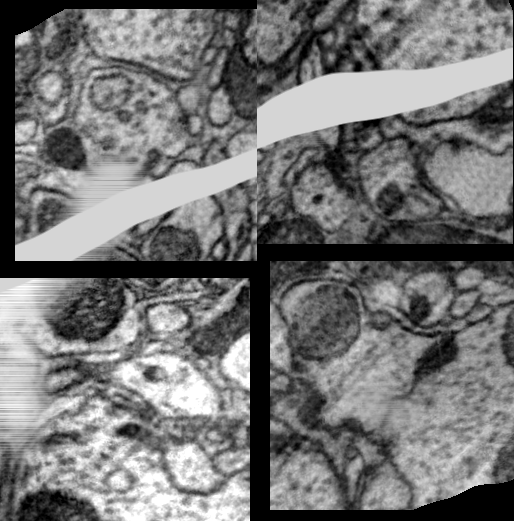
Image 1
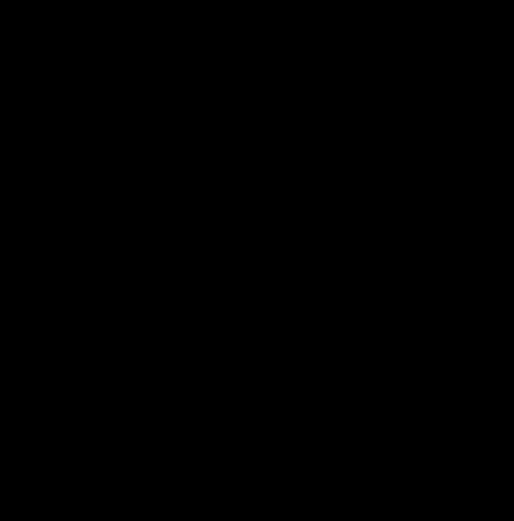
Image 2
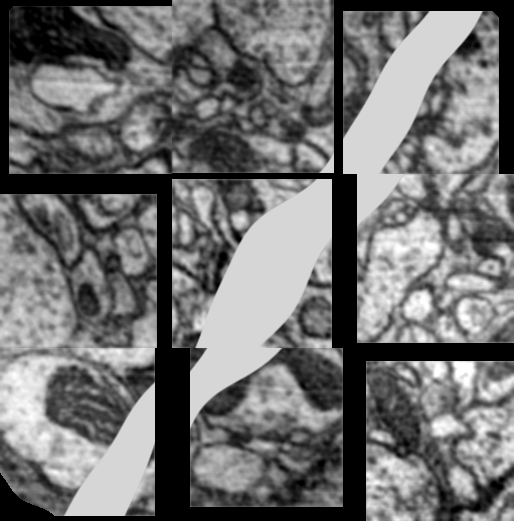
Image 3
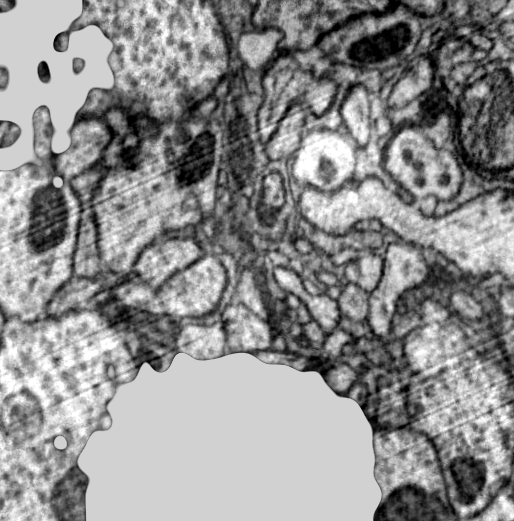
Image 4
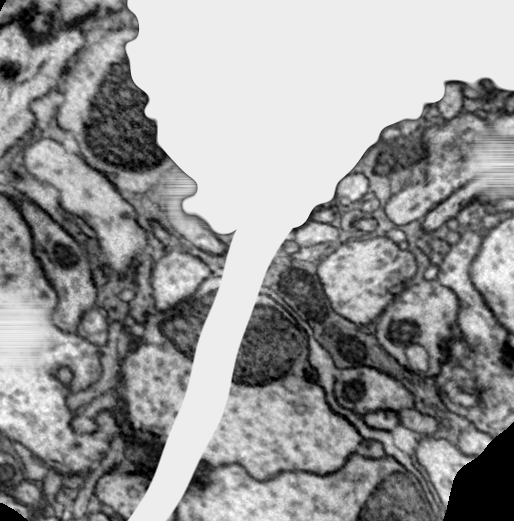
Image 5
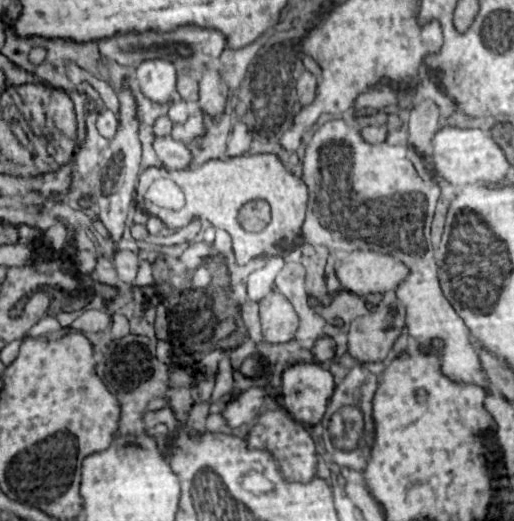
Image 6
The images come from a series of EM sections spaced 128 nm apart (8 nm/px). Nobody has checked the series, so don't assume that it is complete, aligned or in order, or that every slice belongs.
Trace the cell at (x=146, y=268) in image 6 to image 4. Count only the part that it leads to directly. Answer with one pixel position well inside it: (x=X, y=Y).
(x=352, y=302)

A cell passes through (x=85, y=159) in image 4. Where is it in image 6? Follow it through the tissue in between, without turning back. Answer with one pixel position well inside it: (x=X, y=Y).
(x=464, y=156)

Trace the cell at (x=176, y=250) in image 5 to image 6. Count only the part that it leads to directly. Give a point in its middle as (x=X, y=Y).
(x=366, y=273)

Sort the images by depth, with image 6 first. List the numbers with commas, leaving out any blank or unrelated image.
6, 3, 4, 1, 5

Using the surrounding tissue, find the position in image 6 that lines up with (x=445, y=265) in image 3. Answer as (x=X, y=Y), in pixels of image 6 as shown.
(x=146, y=157)

